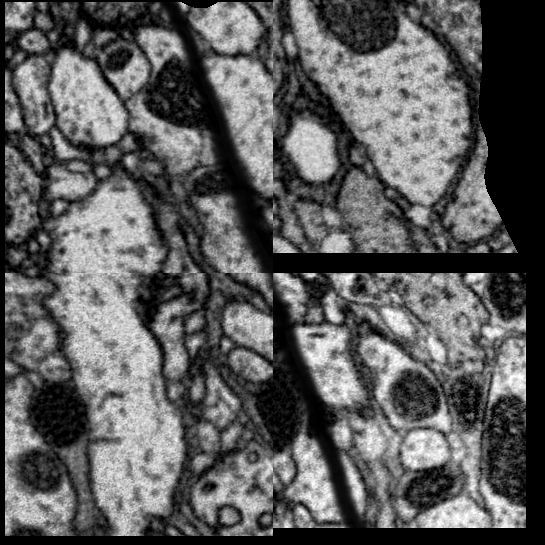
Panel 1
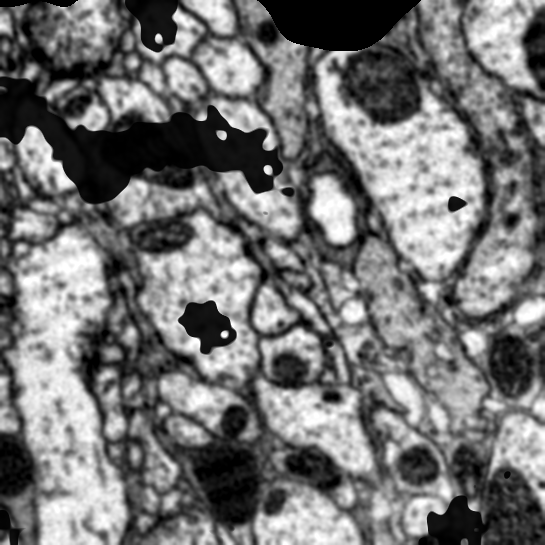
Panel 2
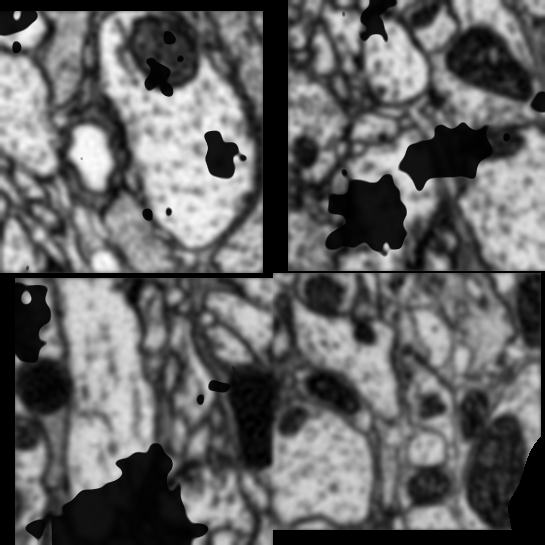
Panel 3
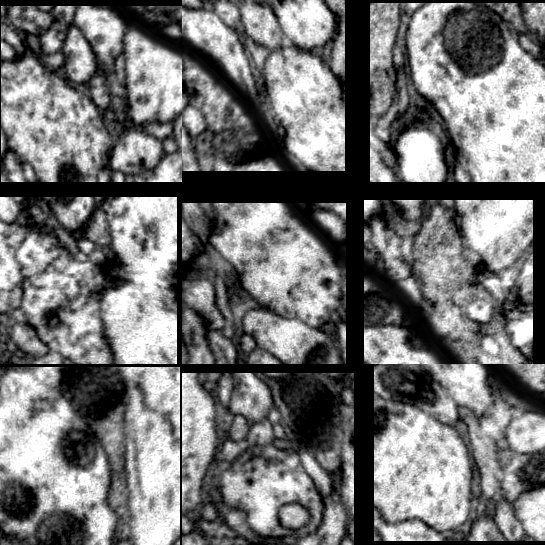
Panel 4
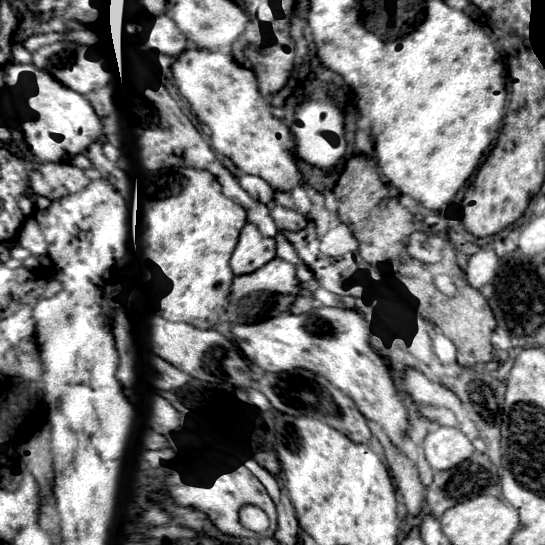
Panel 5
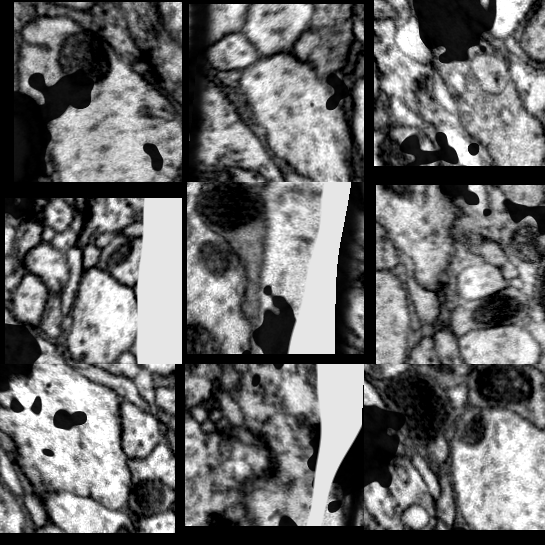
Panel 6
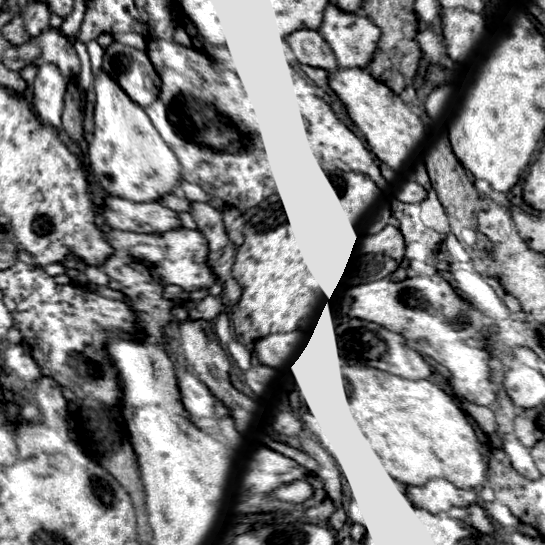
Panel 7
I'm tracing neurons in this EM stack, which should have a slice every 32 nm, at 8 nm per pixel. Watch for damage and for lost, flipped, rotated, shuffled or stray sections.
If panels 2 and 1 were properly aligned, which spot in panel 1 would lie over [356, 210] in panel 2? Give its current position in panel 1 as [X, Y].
[336, 142]

